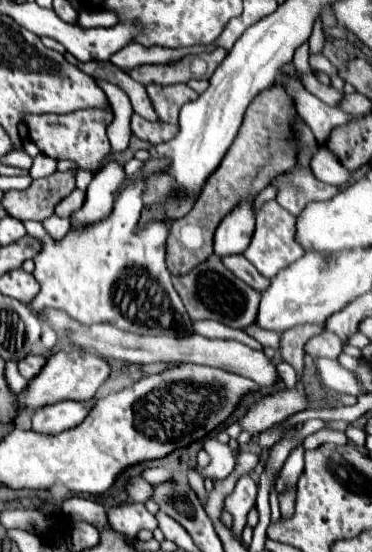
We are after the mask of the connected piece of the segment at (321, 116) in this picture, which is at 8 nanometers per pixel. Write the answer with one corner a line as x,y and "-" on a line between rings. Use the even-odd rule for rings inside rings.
284,78
284,80
286,80
286,88
290,88
290,92
294,92
294,100
298,100
298,114
310,126
310,130
314,132
318,142
324,144
328,134
332,132
332,128
348,124
350,120
356,118
356,114
348,114
340,108
332,108
332,106
320,102
298,80
294,80
294,78

